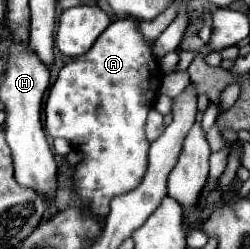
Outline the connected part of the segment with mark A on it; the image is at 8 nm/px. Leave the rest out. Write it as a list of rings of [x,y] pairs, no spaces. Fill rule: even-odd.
[[[133,17],[115,19],[95,41],[95,45],[85,53],[69,61],[51,87],[45,103],[45,132],[53,139],[61,137],[71,143],[73,149],[83,153],[83,159],[75,165],[73,191],[79,199],[89,203],[89,209],[97,217],[109,213],[109,203],[113,197],[129,193],[139,185],[143,173],[147,171],[149,141],[145,139],[145,121],[151,111],[151,101],[157,99],[161,85],[159,59],[153,55],[151,41],[139,31],[139,21]]]

